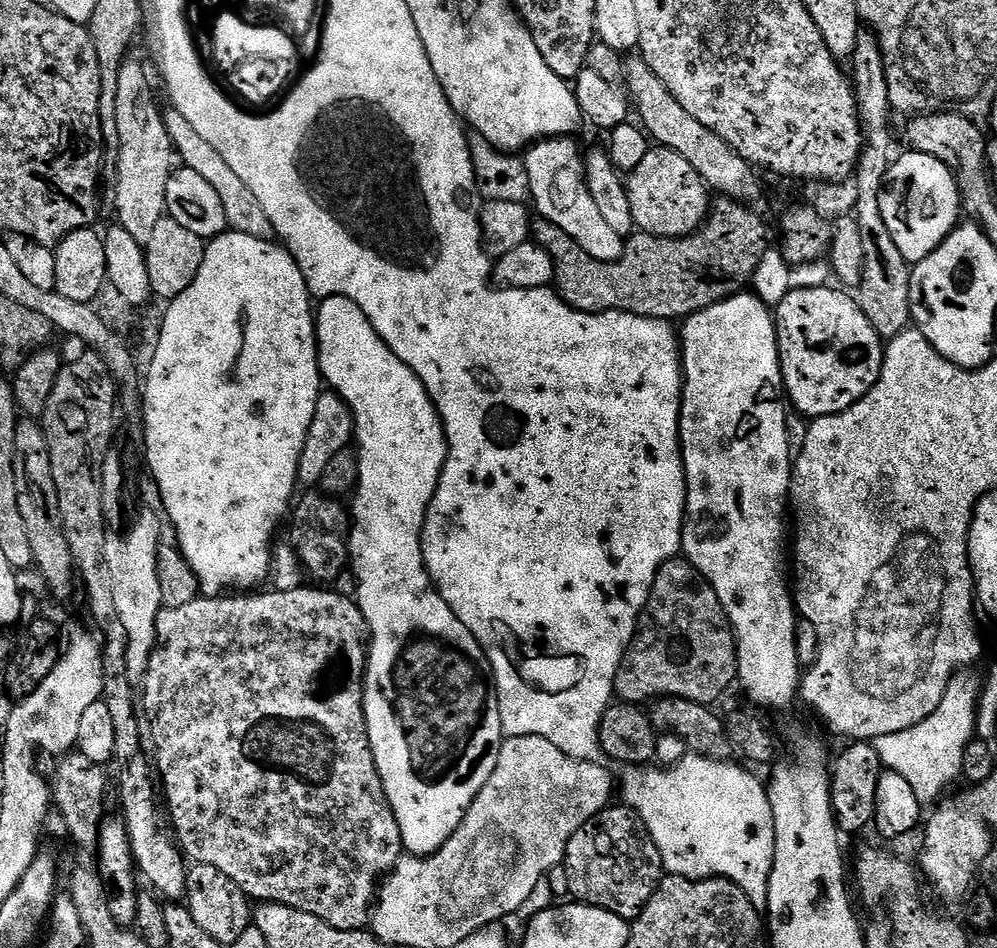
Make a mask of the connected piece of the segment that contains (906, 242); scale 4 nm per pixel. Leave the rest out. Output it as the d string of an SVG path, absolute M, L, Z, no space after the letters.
M909 151L907 155L890 166L880 192L880 201L882 218L894 243L898 245L898 250L902 250L902 258L914 266L926 259L952 233L961 219L962 209L956 180L945 164L925 158L919 152Z

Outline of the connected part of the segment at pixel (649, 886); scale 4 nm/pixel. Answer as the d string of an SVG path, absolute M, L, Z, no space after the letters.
M609 806L570 838L563 866L569 883L568 896L573 901L589 904L629 922L640 915L658 890L666 873L654 838L638 813L627 806Z

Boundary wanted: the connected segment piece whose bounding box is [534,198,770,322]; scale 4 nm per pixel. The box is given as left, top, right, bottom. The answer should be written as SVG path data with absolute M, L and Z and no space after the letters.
M720 198L711 205L710 215L696 232L684 237L654 237L637 231L624 242L621 260L598 262L590 258L570 234L562 234L554 222L540 218L534 224L534 240L552 256L556 264L556 280L565 302L579 312L625 312L645 316L647 320L680 322L695 312L706 310L731 296L739 296L751 285L765 252L769 251L768 224L747 203Z

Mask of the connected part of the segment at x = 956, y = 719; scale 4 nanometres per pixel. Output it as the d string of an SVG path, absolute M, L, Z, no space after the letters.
M976 670L956 672L942 702L938 702L938 710L934 710L930 718L910 730L886 734L874 741L881 765L889 772L902 774L902 778L910 782L921 806L935 805L945 795L943 792L961 779L966 746L976 736L976 705L980 703L981 687L981 673L979 676Z

